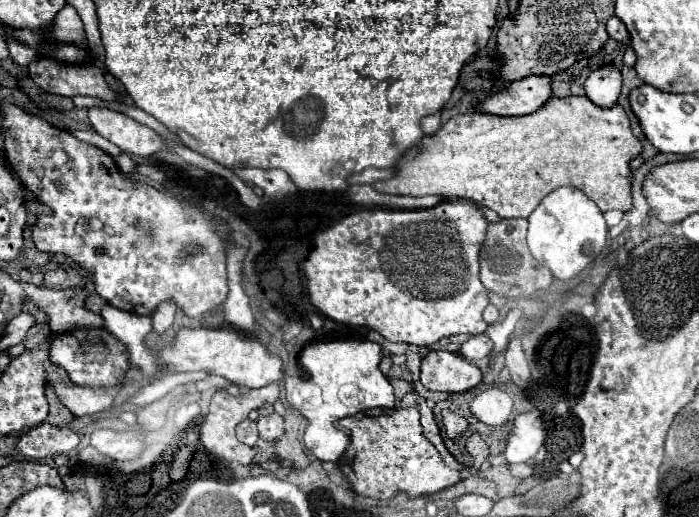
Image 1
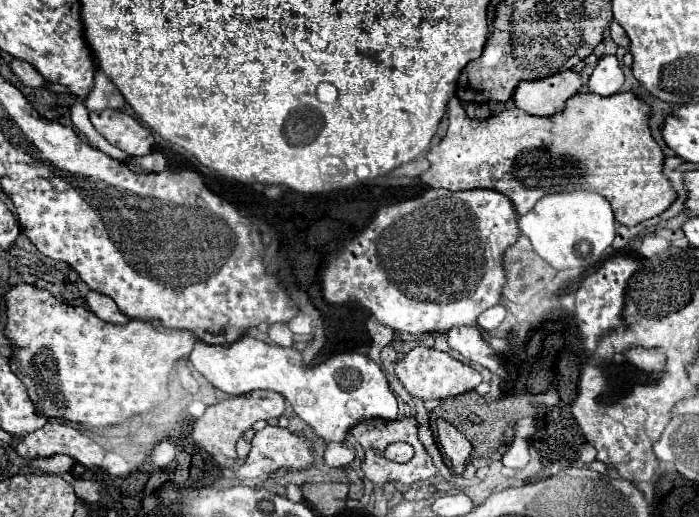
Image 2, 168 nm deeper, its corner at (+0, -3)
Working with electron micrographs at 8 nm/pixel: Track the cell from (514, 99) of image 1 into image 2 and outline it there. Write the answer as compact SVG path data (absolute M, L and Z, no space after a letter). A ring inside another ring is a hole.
M564 70L564 72L558 72L554 76L536 80L536 82L520 82L516 88L516 94L514 94L514 102L516 102L516 108L520 108L528 114L552 116L552 114L558 114L558 110L566 106L566 100L572 98L580 88L582 88L580 74L574 70Z

